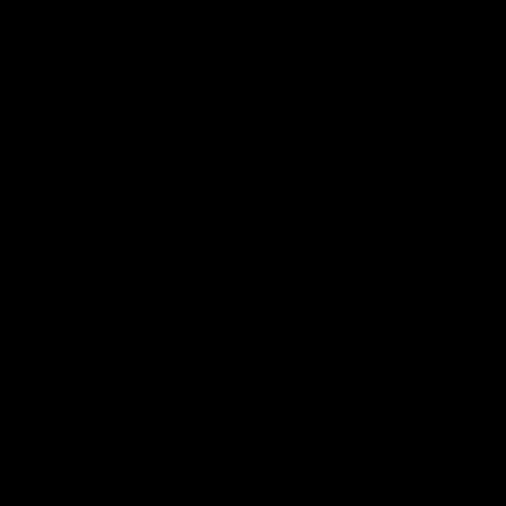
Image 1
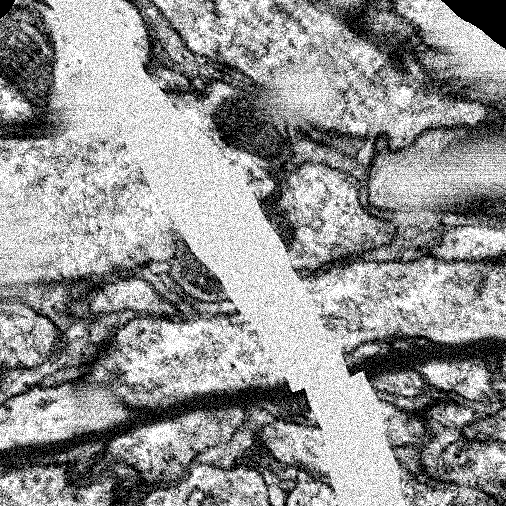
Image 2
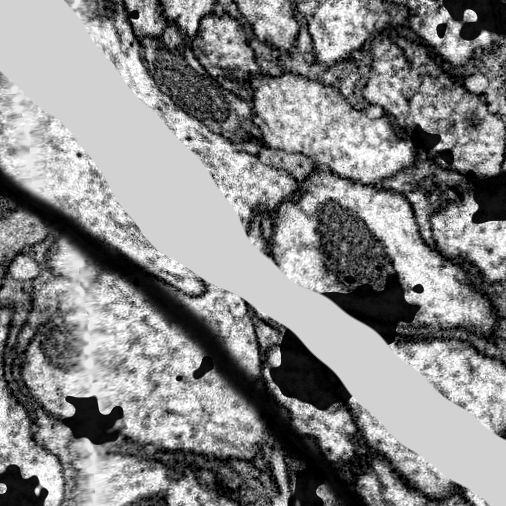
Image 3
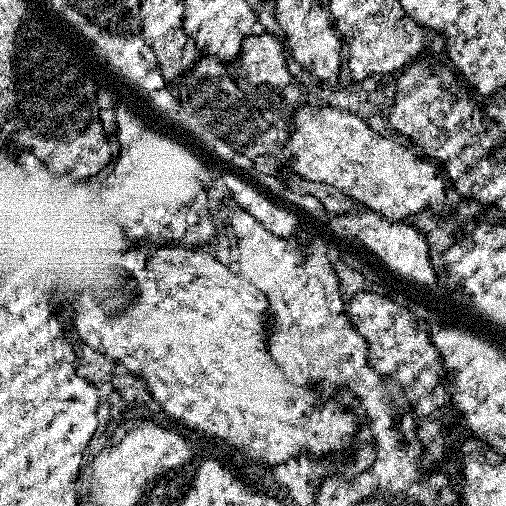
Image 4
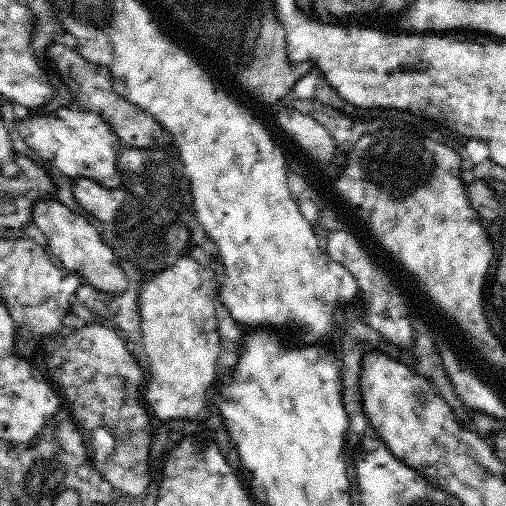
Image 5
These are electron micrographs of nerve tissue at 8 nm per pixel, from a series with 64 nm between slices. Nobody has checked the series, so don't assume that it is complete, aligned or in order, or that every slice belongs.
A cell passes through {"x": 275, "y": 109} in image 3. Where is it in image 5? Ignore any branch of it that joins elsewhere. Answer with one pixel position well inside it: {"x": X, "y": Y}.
{"x": 178, "y": 318}

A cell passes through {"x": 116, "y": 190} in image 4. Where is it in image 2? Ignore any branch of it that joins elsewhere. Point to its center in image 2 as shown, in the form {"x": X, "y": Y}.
{"x": 318, "y": 215}

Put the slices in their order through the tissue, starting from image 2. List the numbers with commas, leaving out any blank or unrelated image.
2, 5, 4, 3

